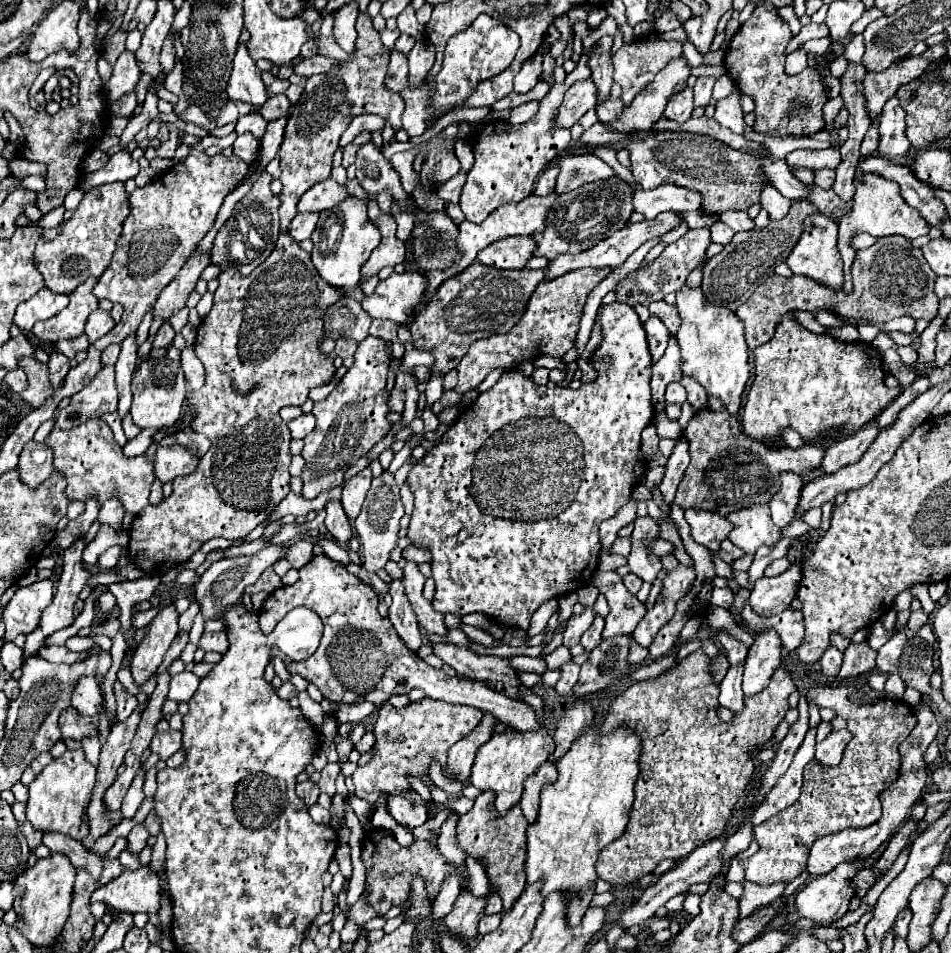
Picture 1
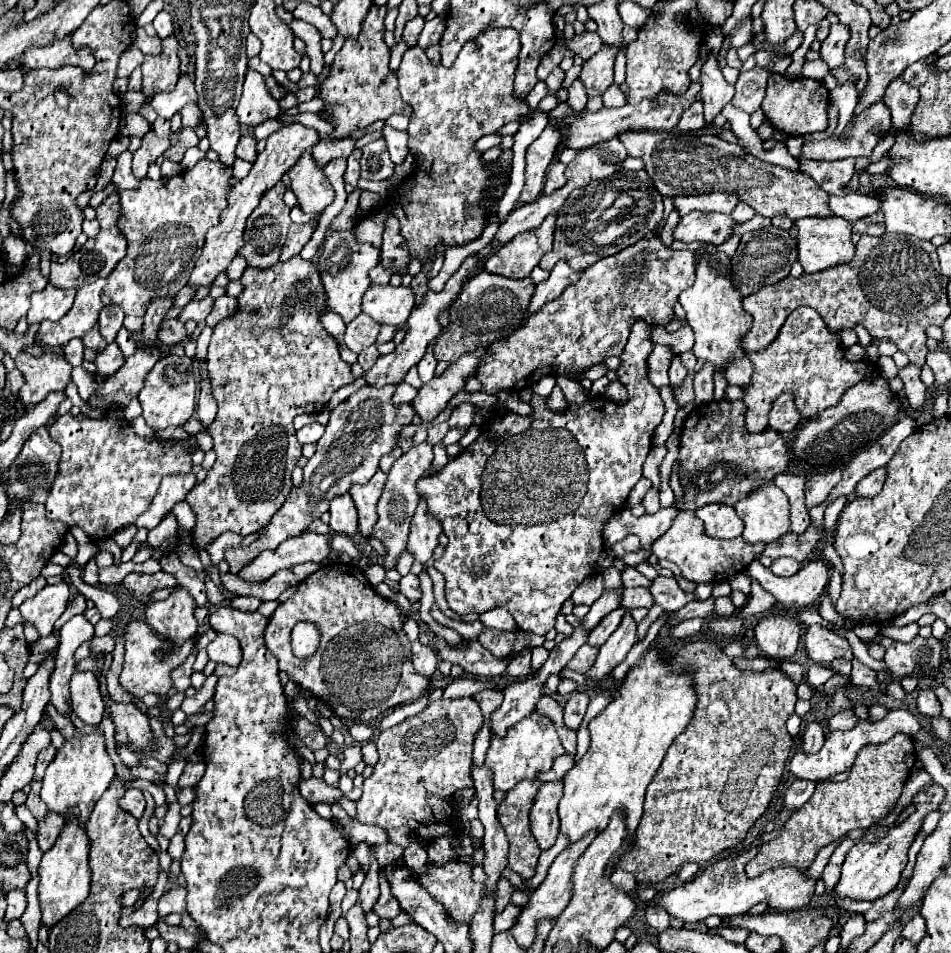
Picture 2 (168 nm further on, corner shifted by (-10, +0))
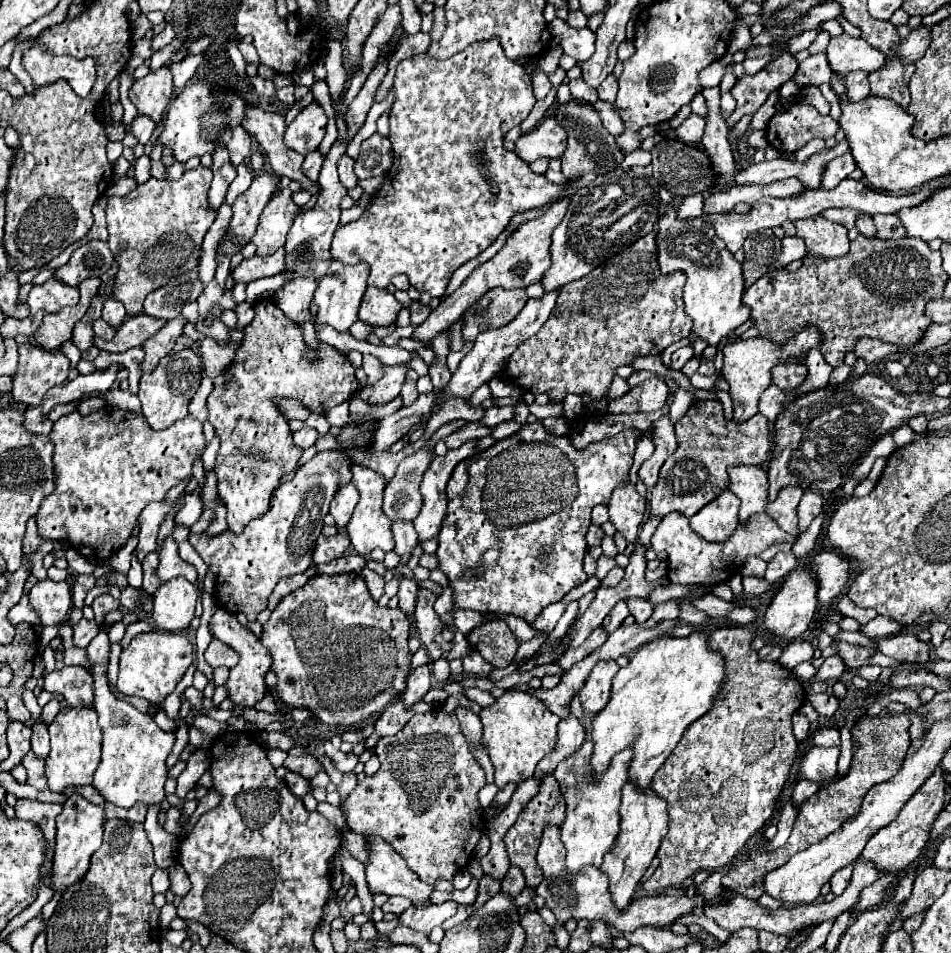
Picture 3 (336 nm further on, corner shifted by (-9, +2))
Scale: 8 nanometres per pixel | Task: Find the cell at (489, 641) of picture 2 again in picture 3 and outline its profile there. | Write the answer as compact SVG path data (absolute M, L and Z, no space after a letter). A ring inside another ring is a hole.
M495 619L481 627L475 627L467 635L467 639L485 661L489 661L499 669L507 667L513 661L515 651L519 647L519 641L513 637L511 629L503 619Z

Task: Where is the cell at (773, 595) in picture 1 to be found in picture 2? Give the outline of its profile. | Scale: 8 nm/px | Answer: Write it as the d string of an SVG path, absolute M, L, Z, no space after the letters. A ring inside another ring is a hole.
M754 559L746 567L744 575L758 581L768 593L776 597L778 603L786 607L794 605L796 609L800 609L800 607L812 605L818 597L822 597L830 581L830 565L818 559L818 561L806 563L792 577L776 577L758 559Z

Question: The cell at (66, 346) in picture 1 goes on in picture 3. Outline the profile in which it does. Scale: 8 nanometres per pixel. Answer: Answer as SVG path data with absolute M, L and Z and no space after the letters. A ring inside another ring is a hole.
M97 319L97 321L93 323L93 331L95 331L95 337L99 337L99 339L103 339L103 341L111 341L113 335L115 335L115 329L109 327L103 319Z

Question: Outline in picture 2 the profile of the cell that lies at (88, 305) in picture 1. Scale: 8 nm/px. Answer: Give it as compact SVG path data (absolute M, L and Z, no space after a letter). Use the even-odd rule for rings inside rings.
M98 279L96 283L90 283L78 289L72 309L60 321L56 323L42 321L38 331L40 341L44 345L58 347L58 345L66 345L74 337L84 337L98 321L98 313L104 307L100 299L104 285L106 285L106 279Z

